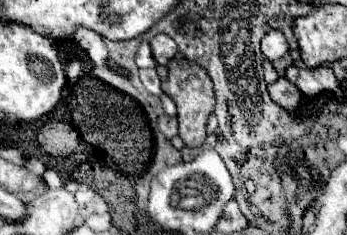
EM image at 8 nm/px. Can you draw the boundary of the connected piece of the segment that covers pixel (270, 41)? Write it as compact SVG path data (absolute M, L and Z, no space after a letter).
M273 30L273 32L265 34L265 38L261 40L261 52L271 62L283 58L287 54L287 50L289 50L289 44L287 44L287 40L285 40L285 36L281 32Z

